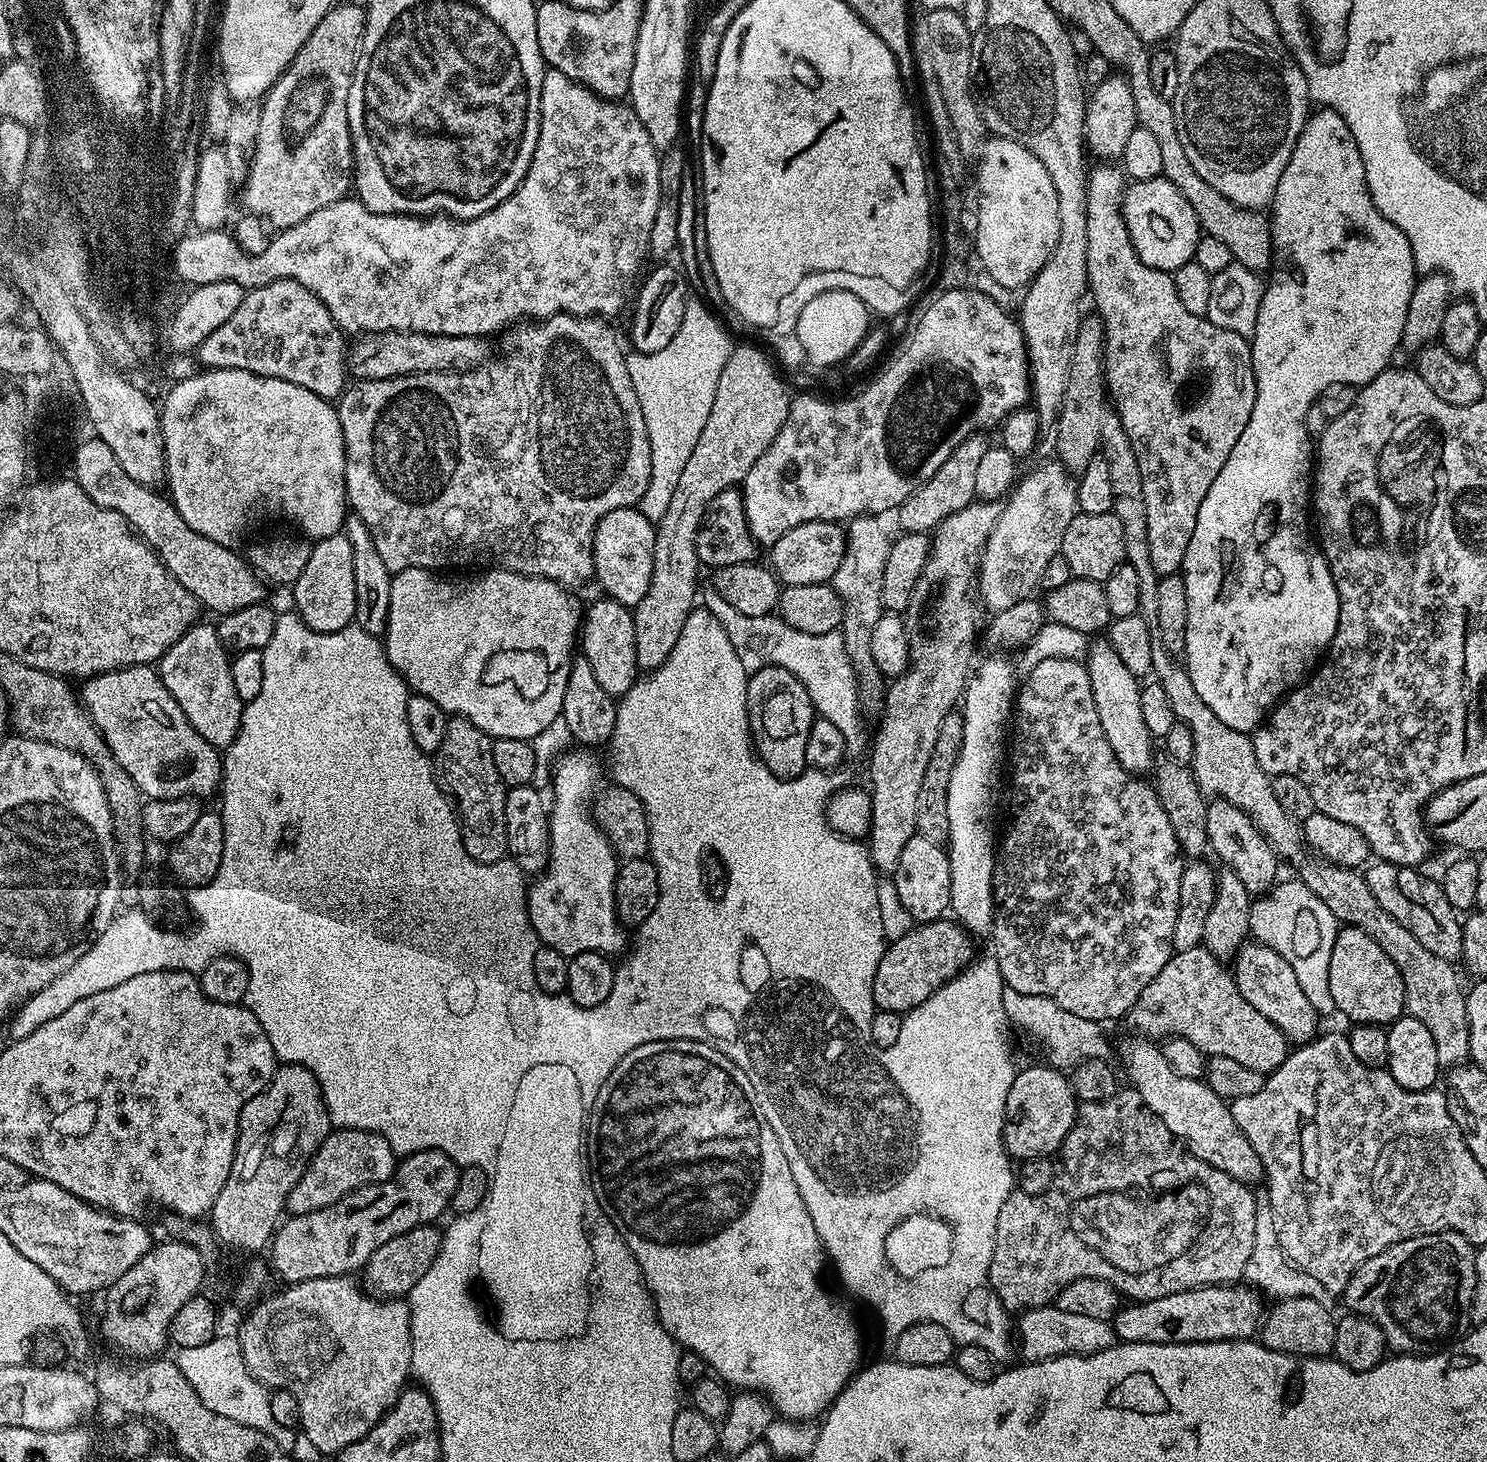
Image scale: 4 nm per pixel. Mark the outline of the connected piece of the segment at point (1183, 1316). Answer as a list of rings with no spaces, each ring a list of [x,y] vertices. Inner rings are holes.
[[[1211,1284],[1208,1288],[1191,1288],[1166,1298],[1141,1300],[1121,1307],[1110,1323],[1117,1341],[1126,1344],[1177,1344],[1178,1342],[1214,1342],[1215,1340],[1246,1340],[1257,1335],[1262,1323],[1262,1296],[1251,1286],[1240,1288],[1236,1284]]]

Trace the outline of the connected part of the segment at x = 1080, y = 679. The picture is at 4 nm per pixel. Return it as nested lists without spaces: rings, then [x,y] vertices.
[[[1046,658],[1029,667],[1014,701],[1014,723],[1010,728],[1010,764],[1011,760],[1012,821],[999,837],[996,849],[996,865],[992,875],[992,897],[996,903],[996,912],[992,916],[990,933],[991,955],[998,962],[998,970],[1002,970],[1005,985],[1021,994],[1049,996],[1063,1009],[1081,1018],[1099,1022],[1116,1020],[1119,1016],[1120,1019],[1127,1017],[1134,1002],[1138,1002],[1138,994],[1150,986],[1154,974],[1166,966],[1173,954],[1174,922],[1178,918],[1178,898],[1186,857],[1180,851],[1178,838],[1156,795],[1155,787],[1151,783],[1143,784],[1139,775],[1123,768],[1114,750],[1110,750],[1110,742],[1106,742],[1106,734],[1102,734],[1102,722],[1098,722],[1098,710],[1094,710],[1094,694],[1090,690],[1088,669],[1081,661]]]

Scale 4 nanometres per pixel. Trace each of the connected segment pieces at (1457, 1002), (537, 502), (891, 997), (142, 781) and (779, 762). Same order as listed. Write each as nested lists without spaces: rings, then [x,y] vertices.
[[[1158,638],[1153,639],[1152,650],[1151,675],[1155,683],[1166,690],[1173,717],[1185,724],[1192,735],[1194,758],[1190,769],[1202,792],[1242,809],[1256,823],[1256,829],[1266,838],[1281,861],[1301,863],[1298,879],[1311,892],[1318,894],[1326,906],[1330,906],[1330,914],[1334,914],[1341,925],[1361,928],[1374,938],[1374,942],[1378,942],[1378,946],[1382,946],[1382,950],[1386,950],[1390,962],[1394,962],[1394,966],[1398,966],[1404,975],[1404,1007],[1407,1015],[1418,1018],[1418,1022],[1430,1030],[1430,1038],[1434,1038],[1434,1050],[1438,1050],[1441,1069],[1451,1070],[1465,1063],[1469,1059],[1470,1022],[1466,992],[1463,987],[1460,989],[1460,980],[1456,977],[1457,965],[1451,960],[1430,954],[1405,926],[1396,922],[1379,905],[1365,877],[1357,869],[1344,868],[1325,860],[1319,854],[1308,854],[1304,860],[1306,841],[1301,821],[1287,816],[1278,798],[1274,798],[1272,777],[1262,770],[1262,766],[1258,766],[1251,735],[1230,730],[1230,726],[1226,726],[1226,722],[1222,722],[1222,718],[1218,718],[1218,714],[1214,714],[1214,710],[1210,710],[1210,706],[1198,698],[1198,690],[1194,690],[1194,682],[1190,682],[1187,667],[1173,653],[1168,652]]]
[[[558,312],[558,313],[556,313],[556,315],[555,315],[555,316],[546,316],[546,317],[543,317],[543,318],[532,318],[532,319],[529,319],[529,320],[528,320],[528,321],[527,321],[527,322],[520,322],[520,323],[517,323],[517,324],[516,324],[516,325],[515,325],[515,326],[512,326],[512,327],[509,327],[509,328],[508,328],[508,329],[507,329],[507,331],[505,331],[505,332],[504,332],[504,333],[503,333],[503,336],[504,336],[504,335],[505,335],[505,336],[504,336],[504,353],[502,353],[502,354],[501,354],[501,356],[500,356],[500,357],[498,357],[498,358],[497,358],[497,360],[496,360],[496,357],[495,357],[495,358],[492,358],[492,359],[489,359],[489,361],[488,361],[488,363],[486,363],[486,364],[479,364],[479,365],[478,365],[478,367],[477,367],[477,368],[471,368],[471,370],[469,370],[469,371],[468,371],[468,372],[427,372],[427,373],[426,373],[426,374],[410,374],[410,375],[409,375],[409,376],[395,376],[395,377],[394,377],[394,378],[386,378],[386,379],[385,379],[385,380],[356,380],[356,381],[355,381],[355,382],[352,382],[352,383],[349,383],[349,384],[348,384],[348,385],[347,385],[347,387],[345,387],[345,389],[344,389],[344,391],[343,391],[343,393],[342,393],[342,395],[341,395],[341,397],[340,397],[340,399],[339,399],[339,401],[338,401],[338,407],[337,407],[337,408],[336,408],[336,413],[337,413],[337,414],[338,414],[338,418],[339,418],[339,419],[340,419],[340,425],[341,425],[341,426],[342,426],[342,438],[343,438],[343,439],[344,439],[344,457],[345,457],[345,458],[346,458],[346,470],[345,470],[345,471],[344,471],[344,485],[345,485],[345,486],[346,486],[346,490],[347,490],[347,491],[348,491],[348,506],[349,506],[349,509],[351,509],[351,511],[352,511],[352,512],[353,512],[353,513],[354,513],[354,514],[355,514],[355,515],[356,515],[356,516],[357,516],[357,517],[358,517],[358,518],[362,518],[362,522],[366,522],[366,530],[370,530],[370,538],[374,538],[374,547],[376,547],[376,549],[377,549],[377,550],[378,550],[378,555],[380,555],[380,557],[381,557],[381,558],[382,558],[382,562],[386,562],[386,570],[387,570],[387,571],[388,571],[388,572],[390,572],[390,573],[393,573],[393,574],[395,574],[395,573],[398,573],[398,572],[401,572],[401,571],[402,571],[402,570],[406,570],[406,569],[407,569],[407,568],[431,568],[431,569],[433,569],[433,570],[448,570],[448,569],[444,569],[444,568],[464,568],[464,567],[466,567],[466,566],[467,566],[467,564],[484,564],[484,565],[480,565],[480,566],[491,566],[491,567],[492,567],[492,568],[504,568],[504,569],[505,569],[505,570],[506,570],[506,571],[508,571],[508,572],[517,572],[517,573],[518,573],[518,574],[522,574],[522,575],[523,575],[523,576],[541,576],[541,577],[542,577],[542,578],[546,578],[546,579],[547,579],[547,580],[553,580],[553,581],[554,581],[554,583],[556,583],[556,584],[561,584],[561,585],[562,585],[562,587],[564,587],[564,588],[566,588],[566,589],[569,589],[569,590],[577,590],[577,589],[576,589],[576,588],[580,588],[580,587],[582,587],[582,586],[583,586],[583,584],[584,584],[584,583],[586,583],[586,582],[587,582],[587,580],[589,580],[589,581],[591,581],[591,580],[592,580],[592,579],[593,579],[593,576],[594,576],[594,558],[593,558],[593,557],[592,557],[592,543],[593,543],[593,542],[594,542],[594,533],[595,533],[595,532],[596,532],[596,527],[597,527],[597,526],[598,526],[598,522],[599,522],[599,521],[600,521],[600,520],[601,520],[601,519],[602,519],[602,518],[604,518],[604,517],[605,517],[605,516],[606,516],[606,514],[610,514],[610,510],[618,510],[618,509],[619,509],[619,508],[630,508],[630,507],[633,507],[633,506],[636,506],[636,505],[639,505],[639,503],[640,503],[640,499],[641,499],[641,498],[642,498],[642,494],[646,494],[646,486],[648,486],[648,485],[649,485],[649,484],[650,484],[650,438],[649,438],[649,437],[648,437],[648,435],[647,435],[647,434],[646,434],[646,422],[645,422],[645,421],[644,421],[644,419],[643,419],[643,418],[642,418],[642,406],[638,406],[638,394],[634,394],[634,382],[630,382],[630,374],[629,374],[629,373],[628,373],[628,371],[627,371],[627,370],[626,370],[626,362],[627,362],[627,361],[628,361],[628,357],[627,357],[627,355],[626,355],[626,352],[625,352],[625,349],[623,349],[623,350],[622,350],[622,349],[620,349],[620,340],[619,340],[619,338],[618,338],[618,337],[616,337],[616,332],[615,332],[615,330],[614,330],[614,329],[612,329],[612,328],[611,328],[611,326],[610,326],[610,325],[608,325],[608,324],[611,324],[611,323],[609,323],[609,321],[608,321],[608,320],[607,320],[607,319],[604,319],[604,318],[601,318],[601,317],[598,317],[598,316],[572,316],[572,315],[571,315],[571,314],[569,314],[569,313],[568,313],[568,312]]]
[[[941,918],[929,924],[917,923],[904,932],[892,945],[880,953],[878,970],[874,974],[872,1003],[882,1012],[907,1014],[922,1006],[946,981],[953,980],[974,959],[973,937],[955,919]]]
[[[131,664],[128,668],[115,668],[109,672],[97,672],[83,681],[84,689],[78,695],[88,710],[96,729],[104,736],[112,757],[130,774],[141,793],[149,801],[177,800],[183,796],[205,798],[222,784],[224,766],[221,753],[182,714],[182,706],[174,702],[170,690],[160,680],[159,671],[150,664]]]
[[[763,668],[749,675],[748,728],[760,761],[775,776],[791,780],[806,771],[806,738],[810,738],[813,719],[811,695],[797,676],[790,674],[790,670]]]

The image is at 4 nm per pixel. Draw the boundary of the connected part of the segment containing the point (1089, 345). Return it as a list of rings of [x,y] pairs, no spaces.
[[[1095,314],[1081,315],[1074,354],[1070,358],[1070,378],[1066,381],[1066,395],[1056,423],[1055,459],[1065,470],[1078,474],[1090,466],[1100,451],[1102,418],[1106,411],[1106,377],[1104,374],[1104,323]]]

